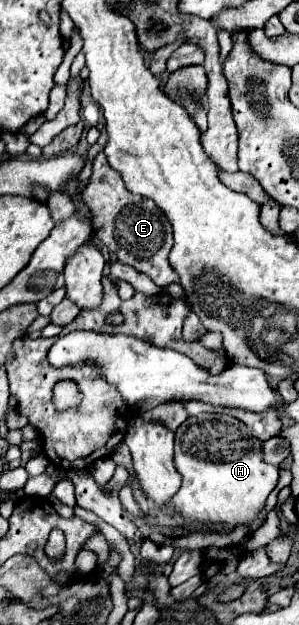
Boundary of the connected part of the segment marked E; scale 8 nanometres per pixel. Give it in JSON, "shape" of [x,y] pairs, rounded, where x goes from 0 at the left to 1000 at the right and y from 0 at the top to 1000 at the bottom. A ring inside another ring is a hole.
{"shape":[[[328,245],[308,258],[308,286],[281,302],[274,318],[308,338],[314,386],[301,386],[301,392],[321,386],[348,389],[375,411],[488,440],[548,430],[548,440],[495,440],[528,459],[555,459],[562,453],[595,450],[595,440],[562,421],[562,402],[575,395],[575,363],[562,350],[508,318],[448,312],[421,302],[408,280],[361,264],[348,245]]]}

